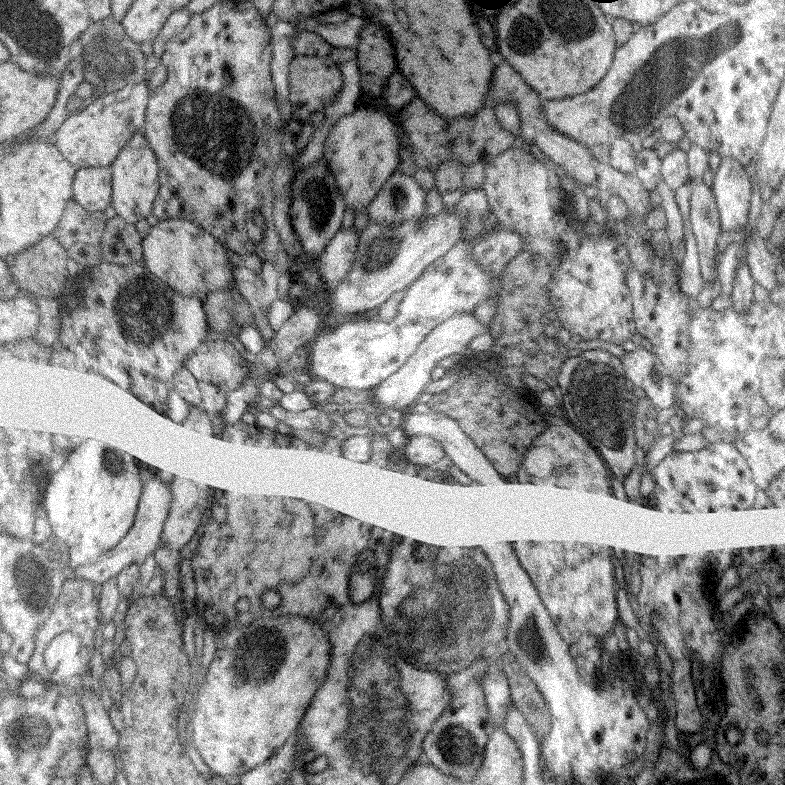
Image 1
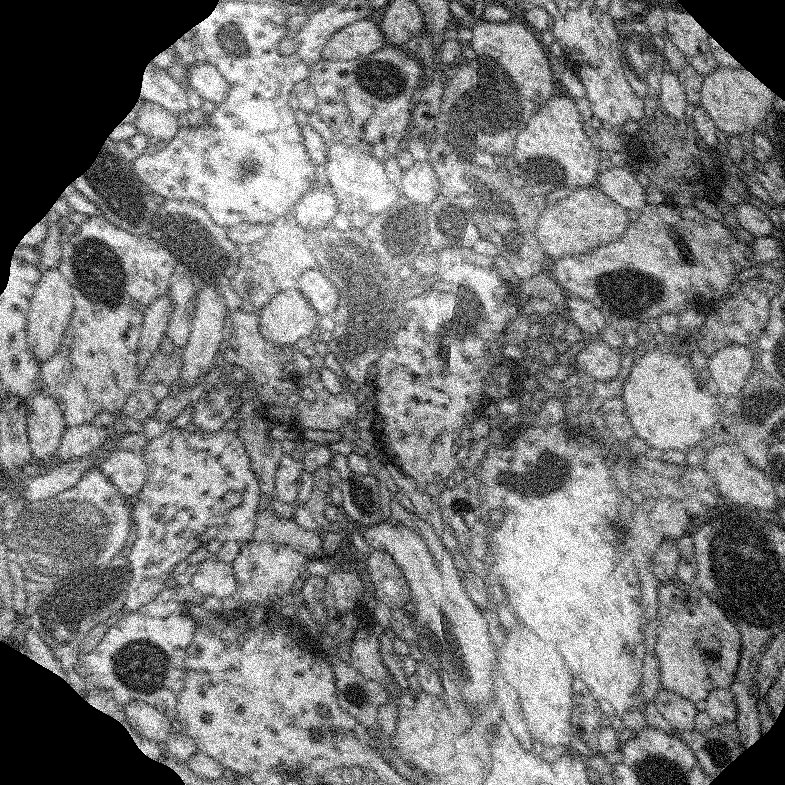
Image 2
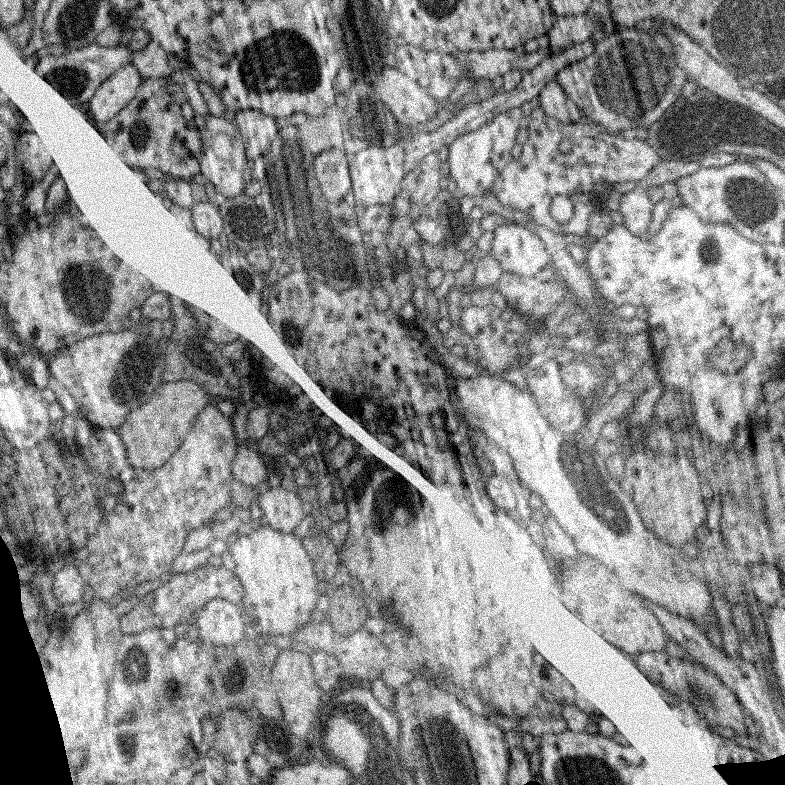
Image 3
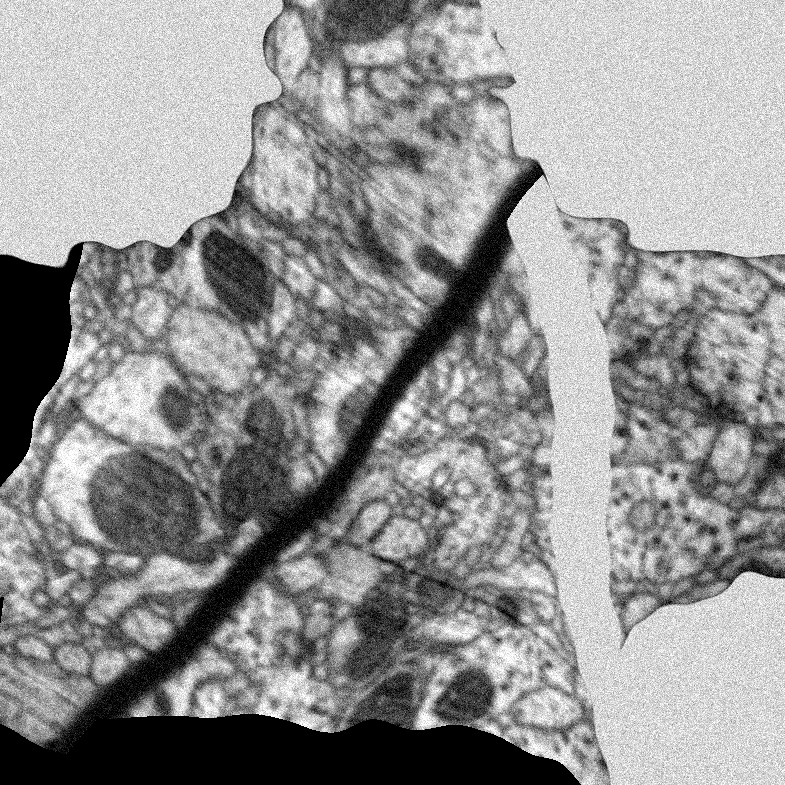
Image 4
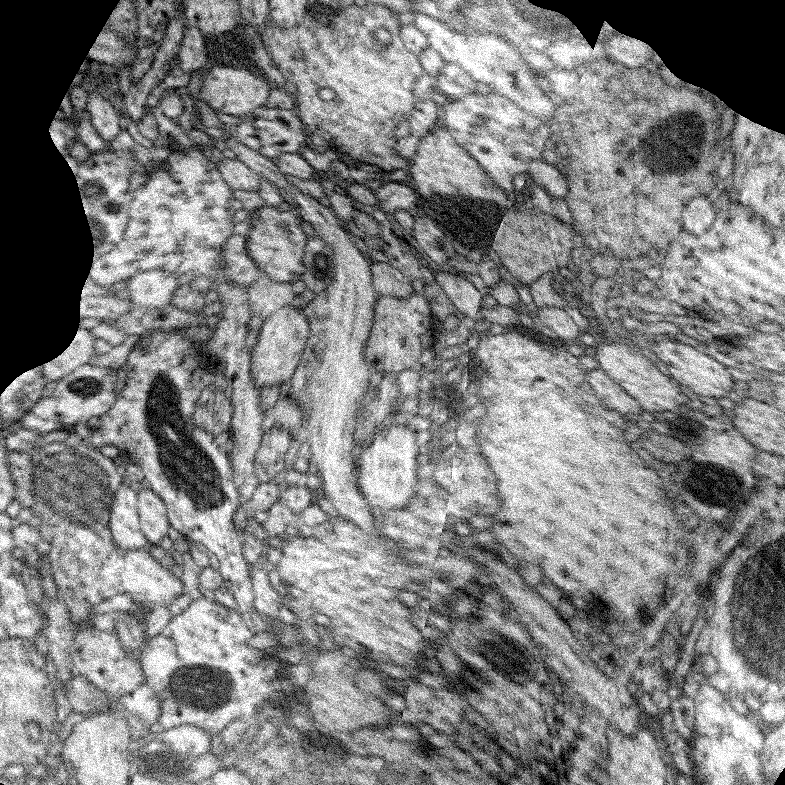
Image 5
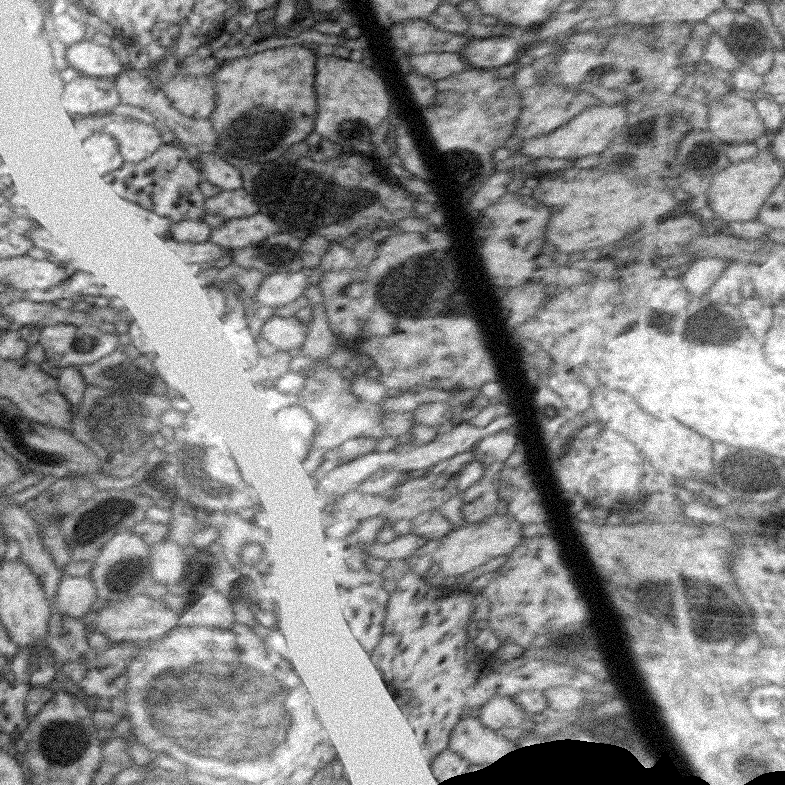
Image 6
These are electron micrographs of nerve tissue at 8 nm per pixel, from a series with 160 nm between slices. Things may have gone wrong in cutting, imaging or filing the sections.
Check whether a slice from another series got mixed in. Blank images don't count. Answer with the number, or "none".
1

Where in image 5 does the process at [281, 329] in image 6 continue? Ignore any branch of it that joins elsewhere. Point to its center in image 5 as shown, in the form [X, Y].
[277, 240]

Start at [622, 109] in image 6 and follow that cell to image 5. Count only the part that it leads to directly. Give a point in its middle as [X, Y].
[699, 373]

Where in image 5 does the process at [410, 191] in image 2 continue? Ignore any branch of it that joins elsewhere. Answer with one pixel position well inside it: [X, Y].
[398, 196]

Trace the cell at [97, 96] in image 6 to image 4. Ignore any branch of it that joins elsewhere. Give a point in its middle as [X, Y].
[109, 667]

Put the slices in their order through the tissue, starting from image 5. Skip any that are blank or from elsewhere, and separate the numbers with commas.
5, 3, 2, 4, 6

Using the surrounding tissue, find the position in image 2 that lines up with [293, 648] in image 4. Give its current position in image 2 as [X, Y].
[245, 198]

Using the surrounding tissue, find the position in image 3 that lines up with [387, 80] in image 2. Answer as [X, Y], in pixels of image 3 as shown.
[140, 141]

